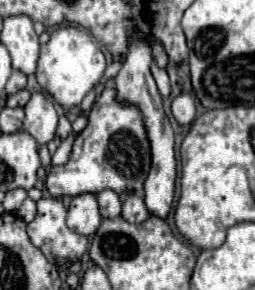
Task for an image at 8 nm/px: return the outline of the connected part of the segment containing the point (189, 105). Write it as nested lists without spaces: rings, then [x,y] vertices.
[[[180,93],[174,101],[172,101],[172,115],[176,117],[176,121],[180,125],[188,125],[194,121],[196,115],[196,97],[192,93]]]

